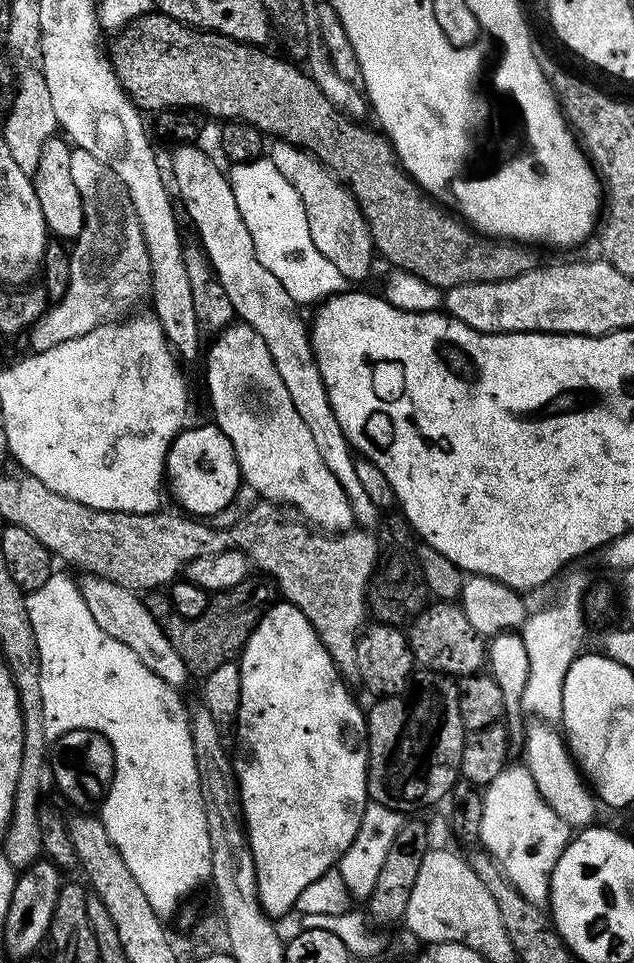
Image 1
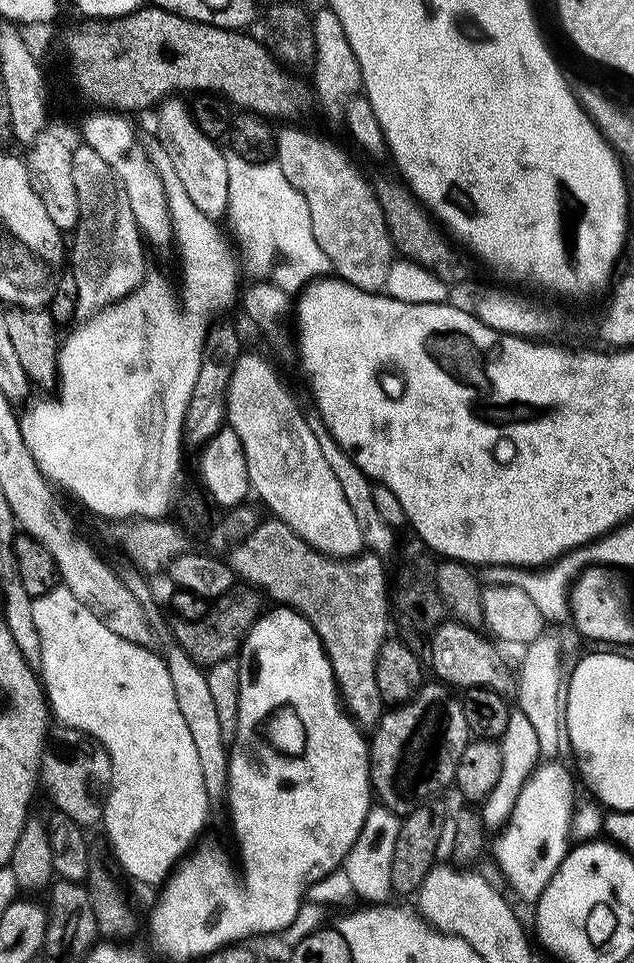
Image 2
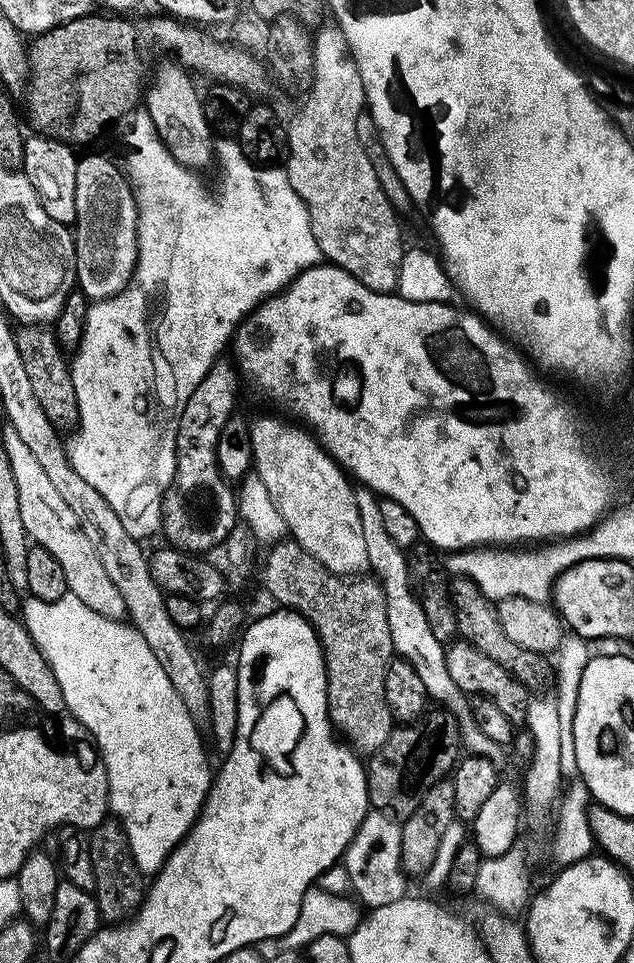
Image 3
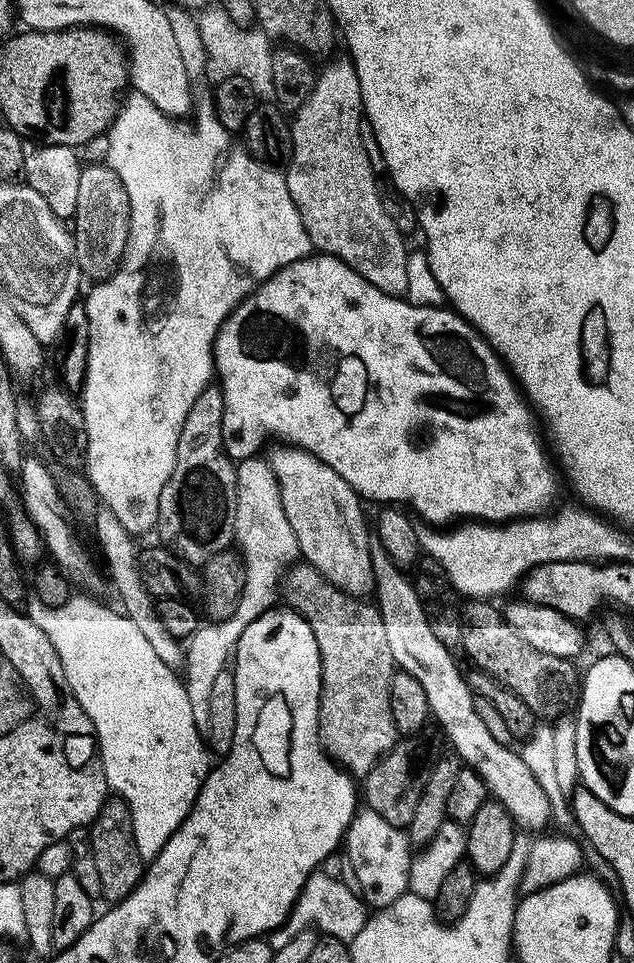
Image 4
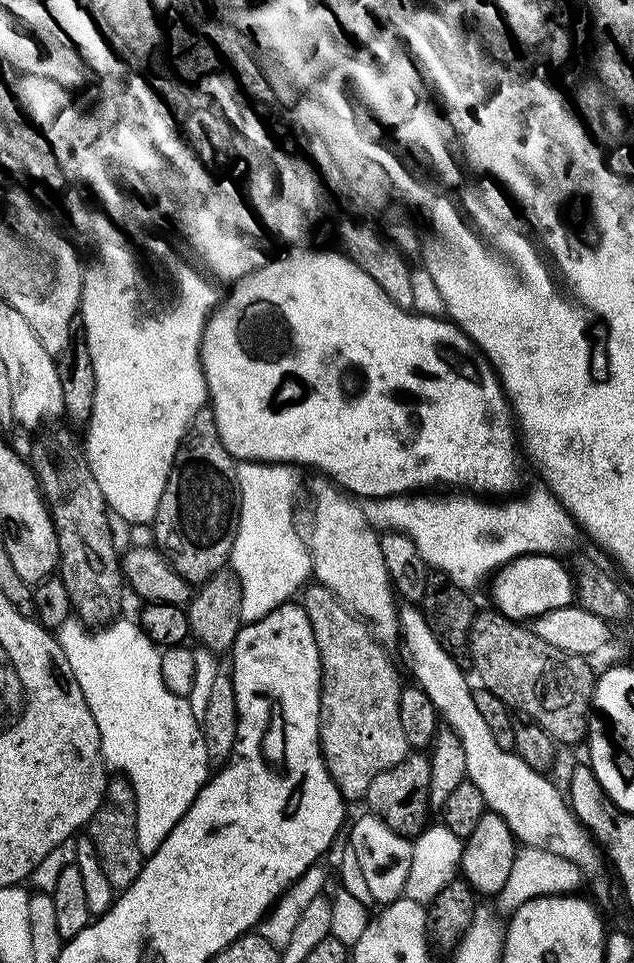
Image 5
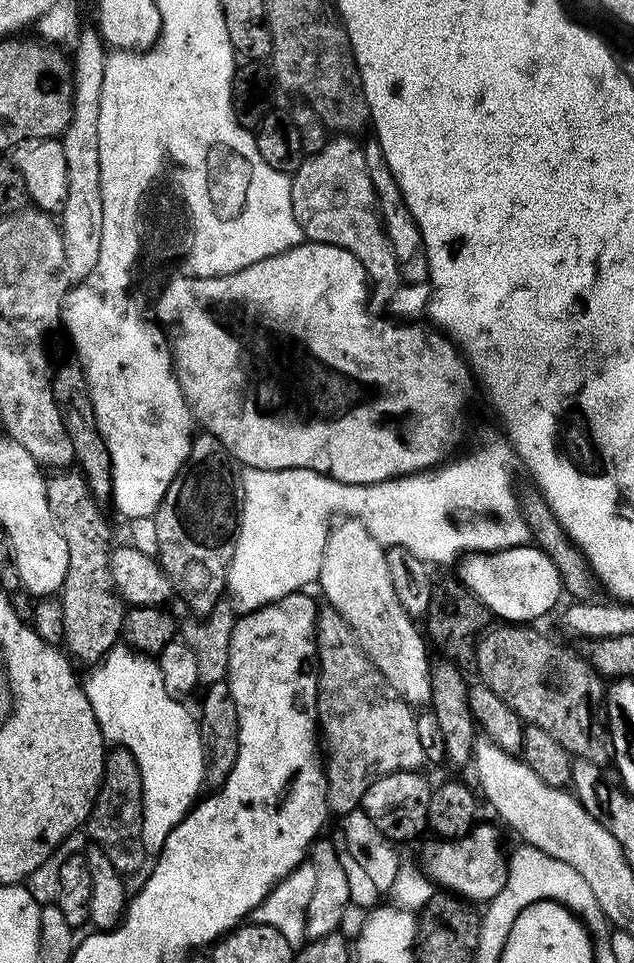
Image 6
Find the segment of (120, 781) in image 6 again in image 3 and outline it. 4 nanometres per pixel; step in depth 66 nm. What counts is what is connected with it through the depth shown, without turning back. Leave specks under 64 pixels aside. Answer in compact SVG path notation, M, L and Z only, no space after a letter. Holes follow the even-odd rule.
M105 818L97 828L91 829L87 837L90 862L94 862L94 886L96 905L101 921L123 922L135 913L144 902L146 876L140 871L128 848L128 836L124 826L115 818Z

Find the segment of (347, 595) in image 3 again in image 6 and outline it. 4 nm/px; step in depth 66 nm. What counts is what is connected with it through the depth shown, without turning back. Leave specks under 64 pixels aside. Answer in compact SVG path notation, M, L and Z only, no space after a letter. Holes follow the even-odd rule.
M327 606L319 609L316 617L316 653L318 655L318 691L316 693L316 714L318 732L322 737L322 756L326 761L326 775L330 789L330 804L345 814L351 814L361 807L368 788L380 776L391 772L415 772L426 764L422 743L416 729L413 705L399 696L386 682L371 658L364 652L360 639L354 630L338 614L338 610Z

